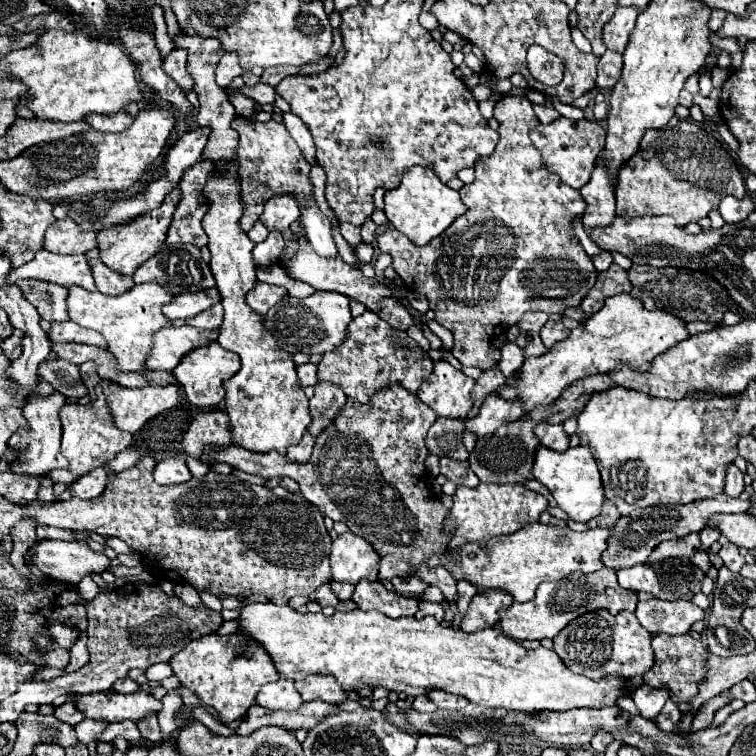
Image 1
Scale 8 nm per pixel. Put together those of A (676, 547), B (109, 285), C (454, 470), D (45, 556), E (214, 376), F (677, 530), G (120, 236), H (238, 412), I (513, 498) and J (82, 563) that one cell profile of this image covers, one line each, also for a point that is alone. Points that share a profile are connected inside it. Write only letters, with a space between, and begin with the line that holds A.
A
B
C
D J
E
F
G
H
I

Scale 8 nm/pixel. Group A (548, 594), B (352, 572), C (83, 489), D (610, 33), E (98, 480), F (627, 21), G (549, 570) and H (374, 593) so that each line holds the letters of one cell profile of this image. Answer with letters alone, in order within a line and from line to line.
A
B
C E
D F
G
H

